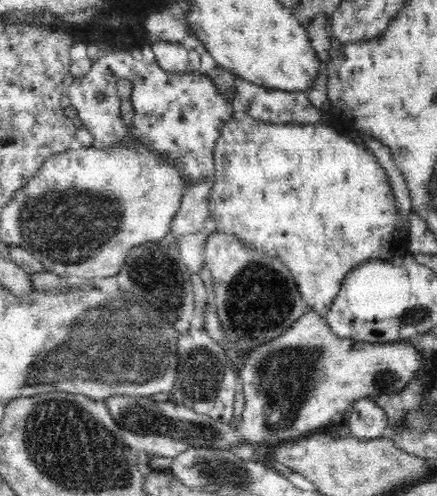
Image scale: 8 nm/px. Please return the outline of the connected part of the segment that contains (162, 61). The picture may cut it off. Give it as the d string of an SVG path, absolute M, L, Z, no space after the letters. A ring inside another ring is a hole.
M158 41L151 45L156 62L166 72L194 73L200 71L200 55L197 49L185 48L170 41Z

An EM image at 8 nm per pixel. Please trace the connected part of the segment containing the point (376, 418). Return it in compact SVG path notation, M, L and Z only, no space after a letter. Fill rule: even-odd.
M371 398L358 399L346 423L349 434L360 440L382 438L389 429L388 415Z

